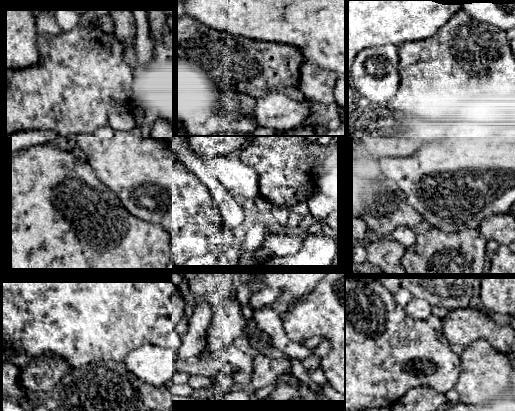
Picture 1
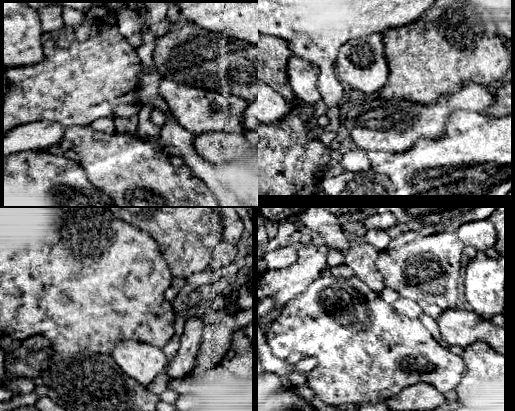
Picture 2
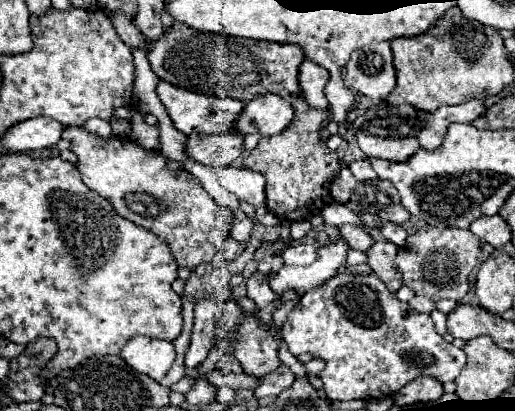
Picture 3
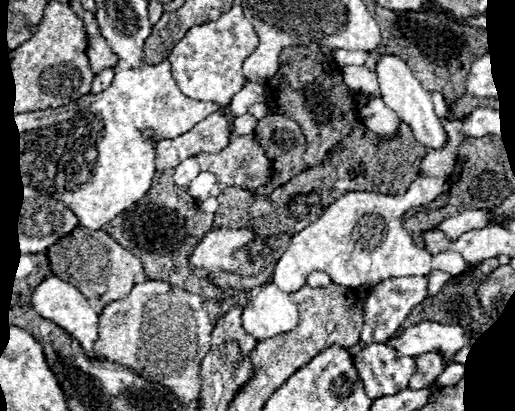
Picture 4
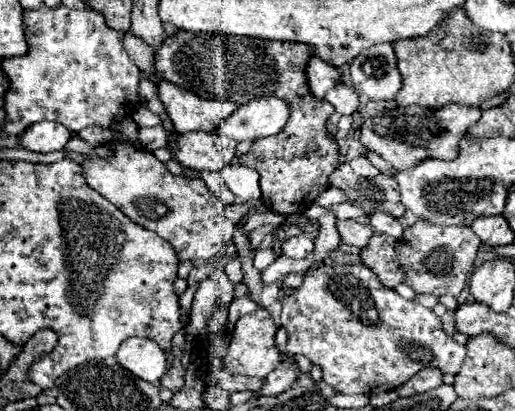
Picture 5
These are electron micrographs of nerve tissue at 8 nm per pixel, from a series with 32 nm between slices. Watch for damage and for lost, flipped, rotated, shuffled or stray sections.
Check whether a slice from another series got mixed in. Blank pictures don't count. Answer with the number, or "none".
4

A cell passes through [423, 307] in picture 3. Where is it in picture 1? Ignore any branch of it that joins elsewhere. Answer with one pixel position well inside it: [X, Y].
[417, 308]

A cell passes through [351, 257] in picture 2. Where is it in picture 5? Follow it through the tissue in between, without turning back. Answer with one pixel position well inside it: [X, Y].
[379, 256]

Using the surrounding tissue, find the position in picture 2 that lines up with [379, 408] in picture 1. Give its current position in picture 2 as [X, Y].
[372, 406]

